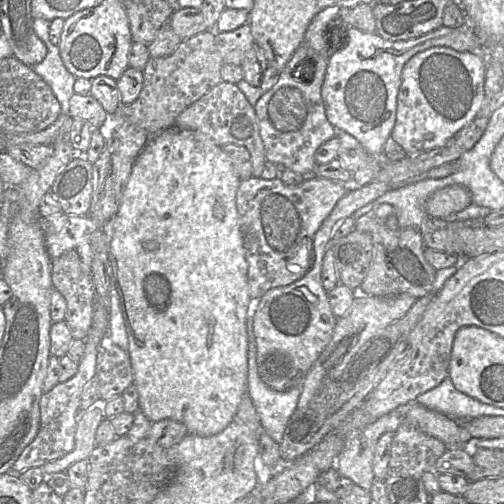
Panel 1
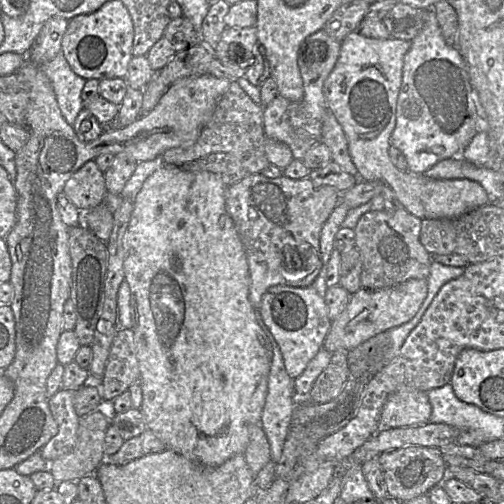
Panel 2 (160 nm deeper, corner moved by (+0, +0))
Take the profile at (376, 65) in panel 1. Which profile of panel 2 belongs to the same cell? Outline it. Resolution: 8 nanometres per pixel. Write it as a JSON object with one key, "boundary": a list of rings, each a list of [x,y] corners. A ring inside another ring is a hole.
{"boundary":[[[359,31],[349,33],[342,41],[335,66],[323,85],[328,111],[331,111],[341,125],[348,142],[348,150],[357,174],[363,181],[381,181],[396,194],[403,208],[421,220],[454,219],[488,203],[488,194],[476,181],[469,179],[436,180],[423,174],[401,171],[389,157],[390,137],[396,125],[396,107],[402,84],[404,56],[411,41],[395,38],[372,39]]]}

